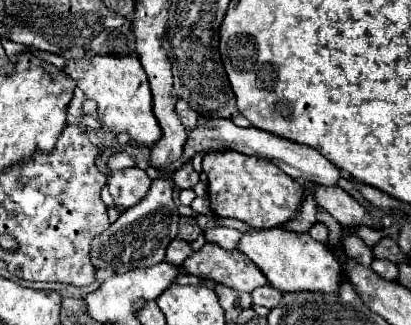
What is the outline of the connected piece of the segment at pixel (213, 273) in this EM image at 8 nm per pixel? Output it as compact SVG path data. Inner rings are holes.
M206 243L200 251L192 253L186 259L184 269L200 279L210 279L246 293L268 285L268 279L254 263L250 263L250 259L246 259L246 255L242 255L238 249L226 251L214 243Z

